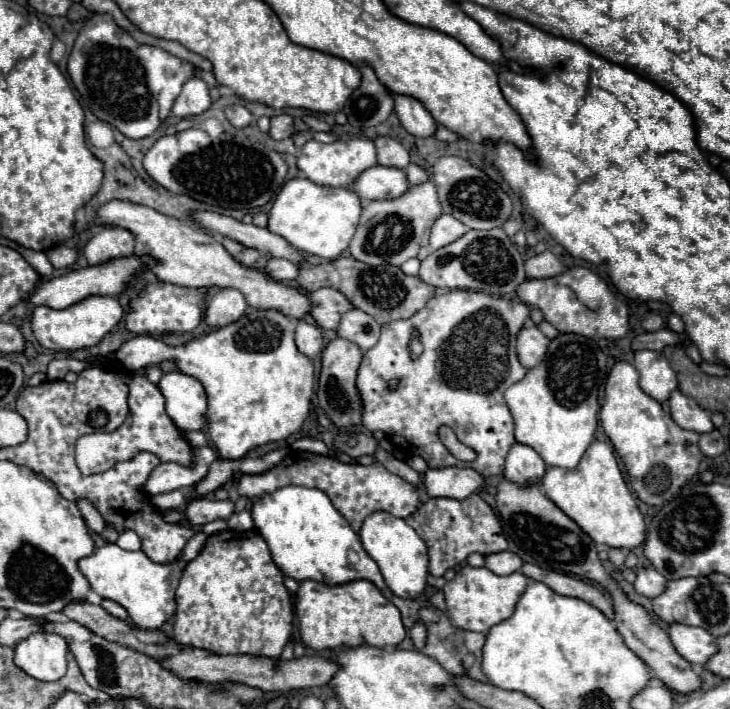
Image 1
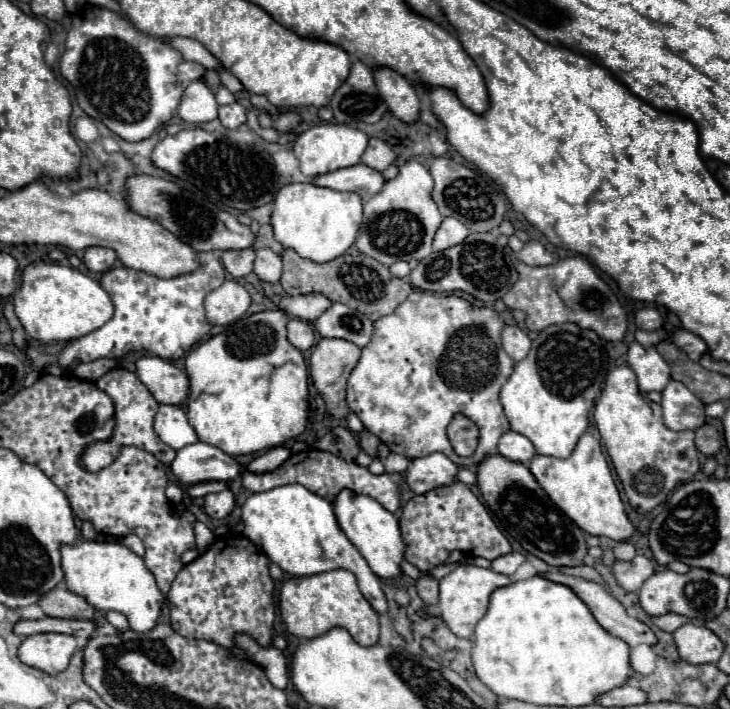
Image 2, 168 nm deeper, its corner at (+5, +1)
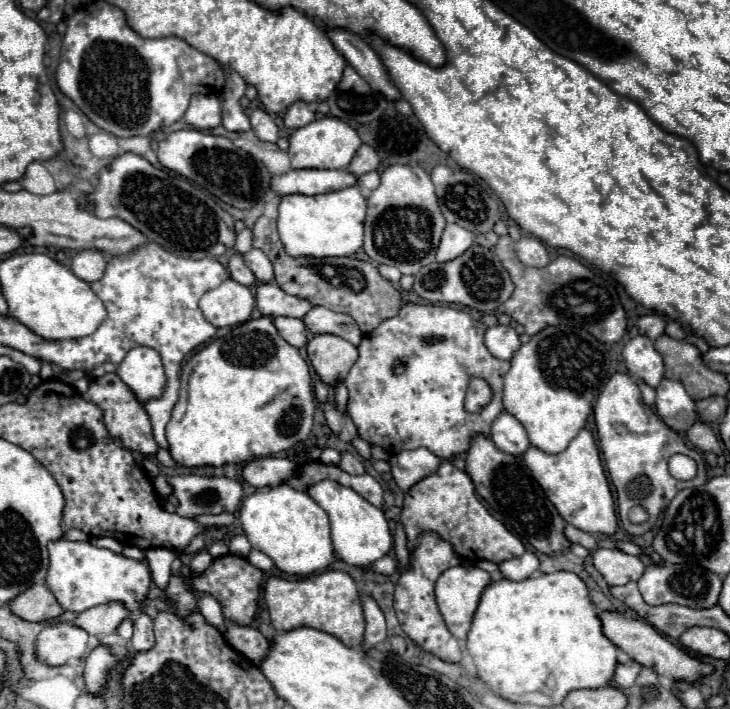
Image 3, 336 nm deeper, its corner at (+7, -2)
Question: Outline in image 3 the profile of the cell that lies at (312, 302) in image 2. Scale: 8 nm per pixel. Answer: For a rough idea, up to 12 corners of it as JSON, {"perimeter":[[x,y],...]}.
{"perimeter":[[274,282],[258,286],[264,316],[304,318],[308,300],[288,296]]}

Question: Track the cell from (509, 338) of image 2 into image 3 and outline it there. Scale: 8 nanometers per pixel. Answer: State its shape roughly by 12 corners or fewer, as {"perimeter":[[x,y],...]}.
{"perimeter":[[512,326],[488,328],[486,346],[510,360],[522,342]]}

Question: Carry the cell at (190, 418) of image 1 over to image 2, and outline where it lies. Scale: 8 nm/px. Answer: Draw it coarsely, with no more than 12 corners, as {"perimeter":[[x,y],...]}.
{"perimeter":[[140,357],[136,375],[158,403],[188,399],[186,373]]}

